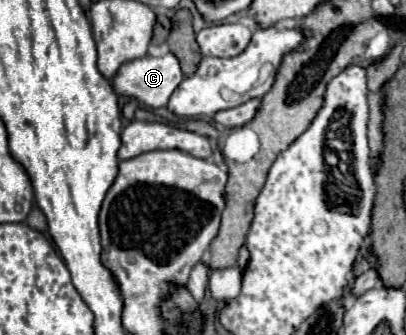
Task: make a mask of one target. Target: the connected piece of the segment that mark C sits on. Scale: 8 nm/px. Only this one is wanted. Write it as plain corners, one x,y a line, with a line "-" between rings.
169,52
161,58
153,58
153,56
143,56
137,58
135,62
125,62
123,70
119,70
119,74
115,74
115,78
111,78
111,88
117,96
125,96
125,98
135,98
137,102
149,106
149,108
161,108
167,104
169,96
173,94
173,90
181,84
183,80
183,72
179,66
179,60

